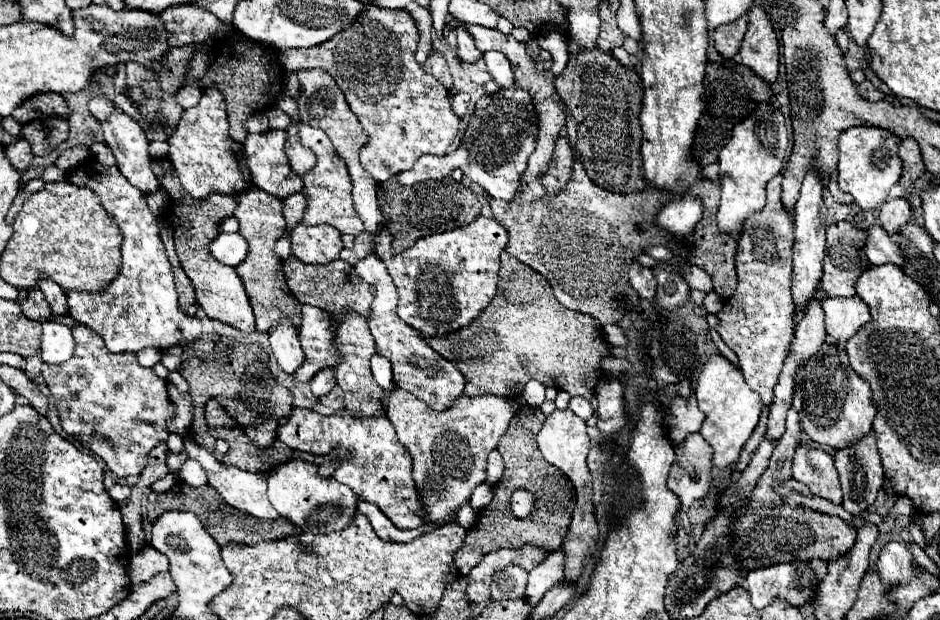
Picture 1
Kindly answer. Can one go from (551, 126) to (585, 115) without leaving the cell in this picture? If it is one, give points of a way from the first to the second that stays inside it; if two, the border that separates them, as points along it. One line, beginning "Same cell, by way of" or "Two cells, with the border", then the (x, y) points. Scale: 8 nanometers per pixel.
Two cells, with the border (555, 75), (555, 88), (561, 100), (563, 100), (564, 107), (572, 114), (577, 123), (576, 147), (587, 172)

